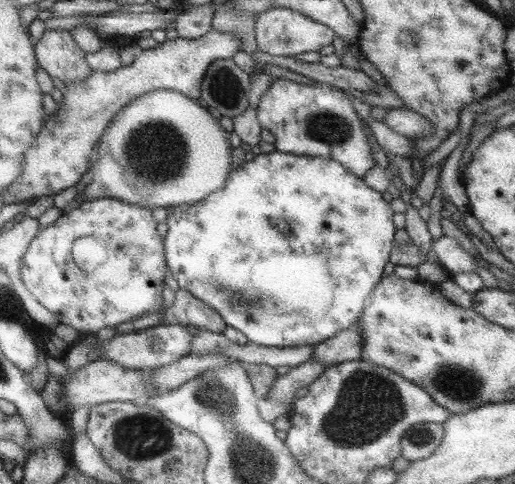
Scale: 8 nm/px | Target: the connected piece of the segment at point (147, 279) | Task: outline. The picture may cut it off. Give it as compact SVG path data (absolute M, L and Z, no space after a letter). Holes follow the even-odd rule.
M118 198L86 200L70 213L59 216L54 223L41 227L22 257L22 280L36 301L52 312L60 323L78 330L81 336L96 334L102 328L118 327L151 312L165 310L167 304L162 297L162 289L169 268L165 260L164 241L156 229L157 223L149 208L128 204ZM84 234L106 242L106 292L96 290L94 280L78 268L72 257L74 241Z

